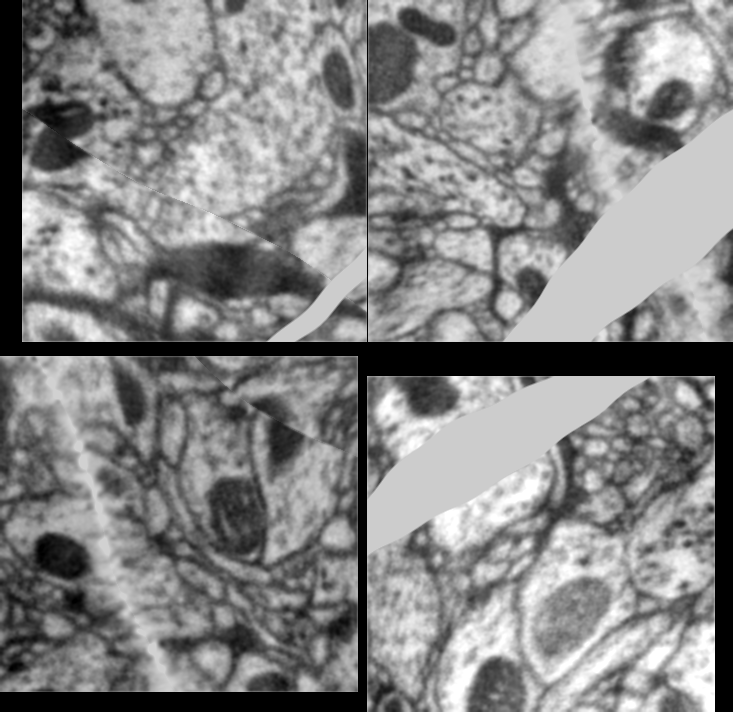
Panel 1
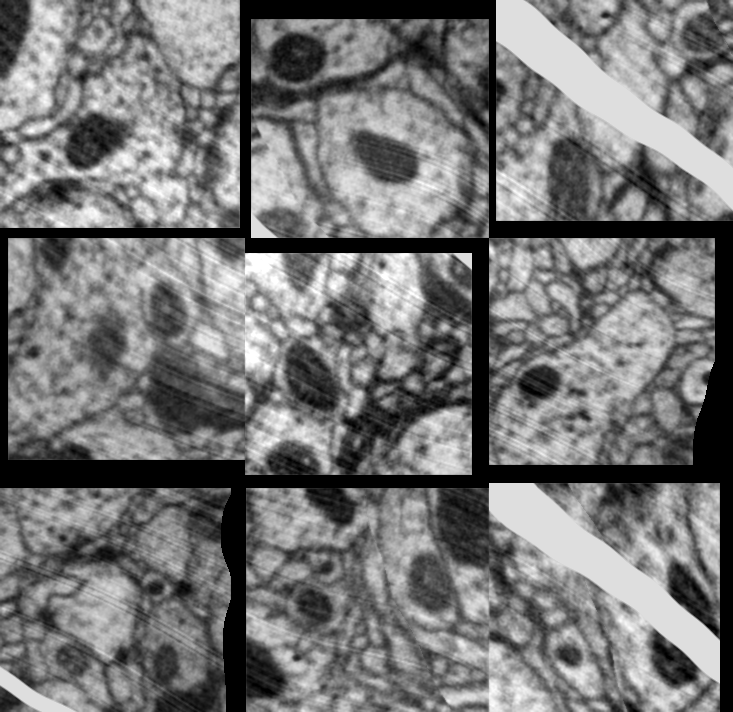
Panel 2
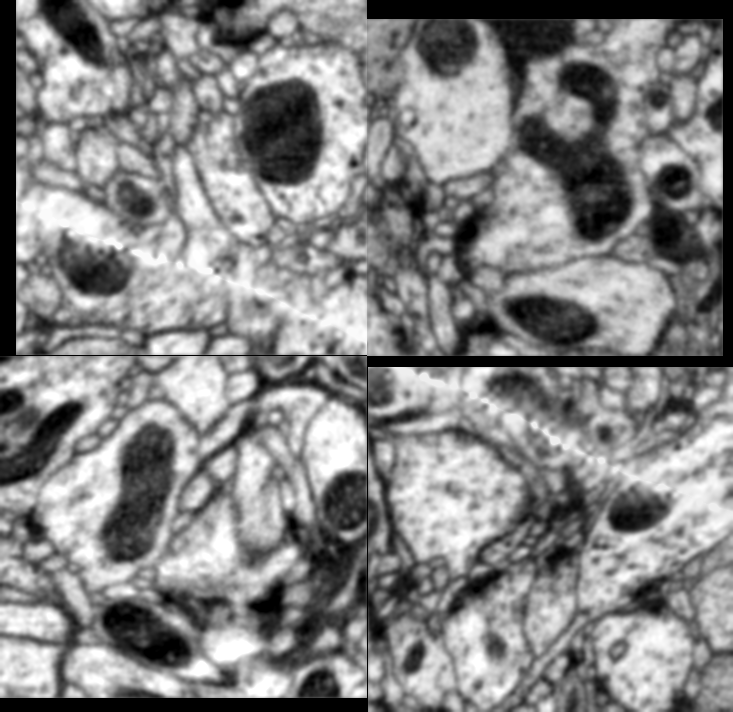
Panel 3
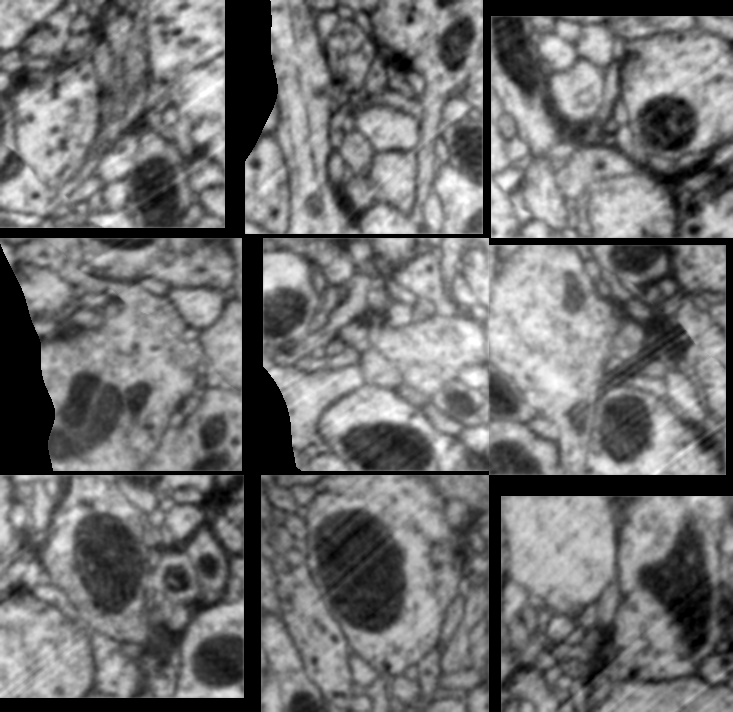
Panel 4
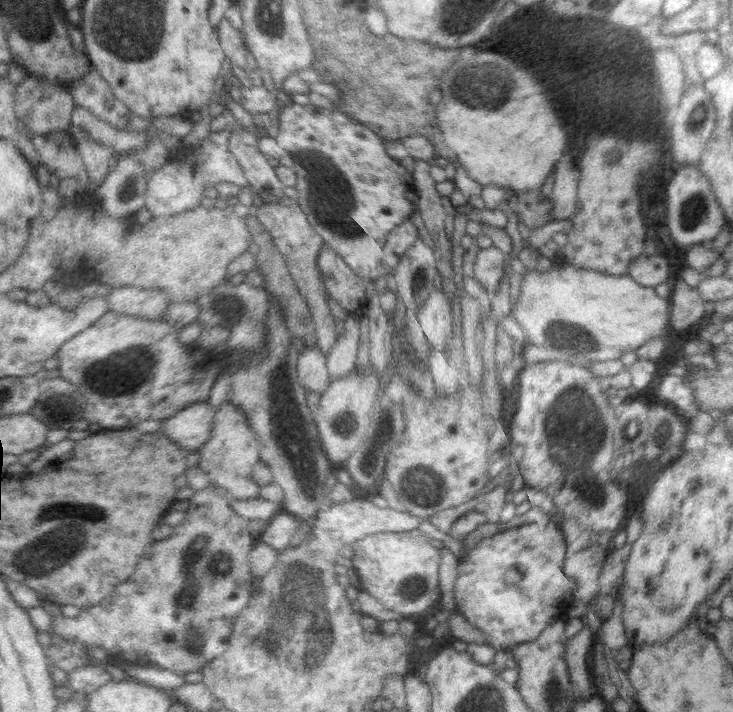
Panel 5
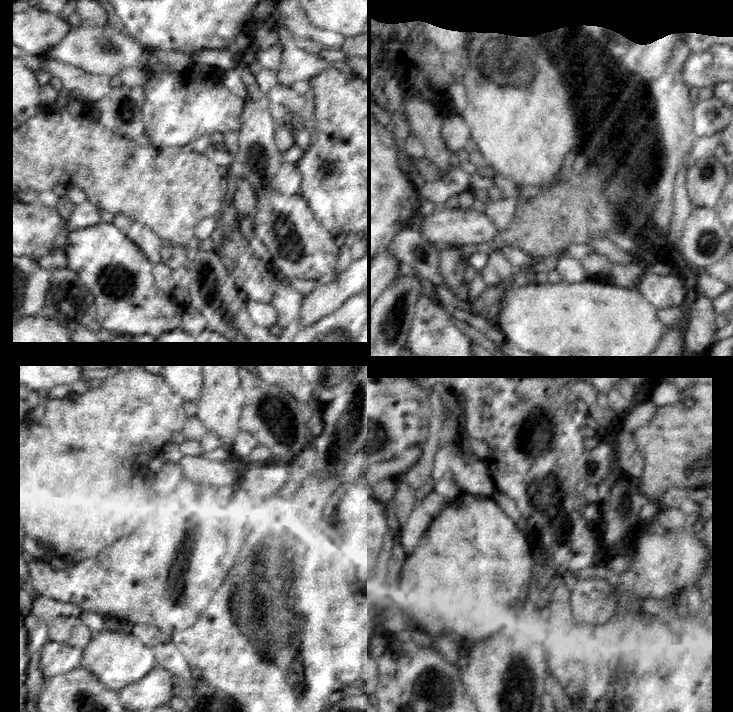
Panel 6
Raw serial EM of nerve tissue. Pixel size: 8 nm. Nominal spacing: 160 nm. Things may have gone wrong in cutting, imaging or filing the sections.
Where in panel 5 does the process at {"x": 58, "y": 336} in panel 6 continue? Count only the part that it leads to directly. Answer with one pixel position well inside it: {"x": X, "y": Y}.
{"x": 17, "y": 434}

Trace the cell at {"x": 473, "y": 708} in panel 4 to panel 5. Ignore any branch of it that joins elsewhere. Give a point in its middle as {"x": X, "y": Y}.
{"x": 433, "y": 213}

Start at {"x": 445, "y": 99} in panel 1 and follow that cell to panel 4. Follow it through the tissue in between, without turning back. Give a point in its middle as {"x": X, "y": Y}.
{"x": 437, "y": 20}

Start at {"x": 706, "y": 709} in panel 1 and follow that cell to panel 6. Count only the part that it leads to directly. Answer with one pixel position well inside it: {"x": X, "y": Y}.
{"x": 663, "y": 672}

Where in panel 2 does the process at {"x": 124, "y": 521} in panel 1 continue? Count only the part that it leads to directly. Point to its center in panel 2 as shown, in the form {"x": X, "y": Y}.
{"x": 133, "y": 125}

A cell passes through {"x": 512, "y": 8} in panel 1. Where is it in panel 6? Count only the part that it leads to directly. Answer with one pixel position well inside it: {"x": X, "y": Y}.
{"x": 184, "y": 374}

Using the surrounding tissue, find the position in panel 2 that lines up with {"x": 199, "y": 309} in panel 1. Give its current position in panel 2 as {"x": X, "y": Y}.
{"x": 479, "y": 28}

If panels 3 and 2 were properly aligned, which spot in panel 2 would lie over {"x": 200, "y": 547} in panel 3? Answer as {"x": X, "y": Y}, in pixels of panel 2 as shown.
{"x": 356, "y": 293}

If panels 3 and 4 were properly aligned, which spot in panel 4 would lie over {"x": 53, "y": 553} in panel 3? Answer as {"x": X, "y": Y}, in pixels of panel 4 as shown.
{"x": 403, "y": 54}

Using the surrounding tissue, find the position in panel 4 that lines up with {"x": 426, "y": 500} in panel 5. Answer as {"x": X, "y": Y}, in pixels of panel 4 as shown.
{"x": 672, "y": 142}

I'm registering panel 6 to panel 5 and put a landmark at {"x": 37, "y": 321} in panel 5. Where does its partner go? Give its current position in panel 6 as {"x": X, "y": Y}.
{"x": 36, "y": 204}

